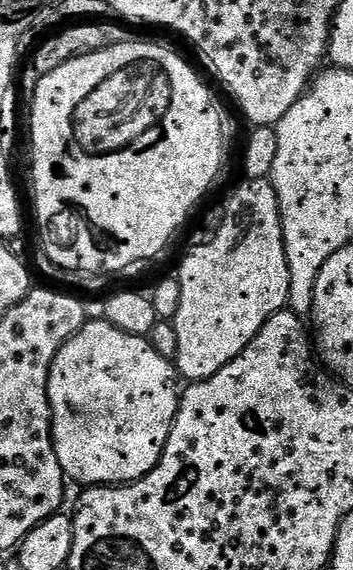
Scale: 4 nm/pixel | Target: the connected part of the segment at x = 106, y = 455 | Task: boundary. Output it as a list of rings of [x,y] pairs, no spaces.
[[[104,320],[86,321],[83,329],[75,336],[71,336],[71,340],[67,340],[67,344],[63,344],[63,348],[59,348],[49,373],[49,403],[53,413],[53,447],[55,456],[59,456],[59,464],[63,468],[66,479],[70,483],[78,482],[78,487],[81,488],[124,486],[127,482],[138,482],[143,476],[147,476],[153,471],[163,456],[167,440],[171,436],[171,428],[175,424],[177,410],[181,406],[182,391],[179,386],[177,390],[177,382],[179,383],[179,375],[176,365],[163,356],[159,356],[159,352],[155,352],[155,348],[149,343],[148,338],[140,338],[134,334],[123,332]]]

